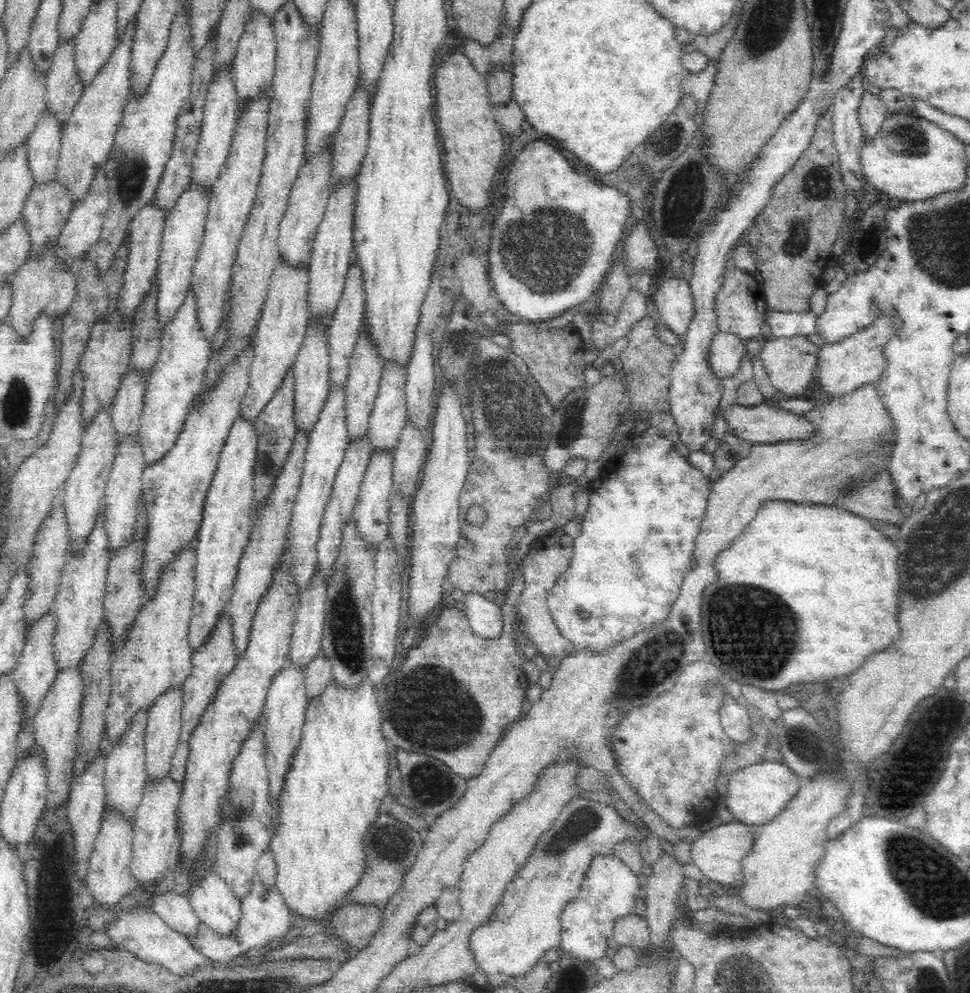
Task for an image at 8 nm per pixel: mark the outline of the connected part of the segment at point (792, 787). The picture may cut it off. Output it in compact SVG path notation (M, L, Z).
M757 759L755 764L748 764L728 777L728 808L740 821L760 826L779 816L784 807L798 794L804 781L802 776L783 760L776 762Z

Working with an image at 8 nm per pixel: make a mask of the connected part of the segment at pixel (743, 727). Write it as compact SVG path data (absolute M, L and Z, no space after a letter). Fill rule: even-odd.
M728 694L727 703L720 709L721 725L725 733L741 746L746 744L752 747L752 734L750 734L750 715L748 711Z

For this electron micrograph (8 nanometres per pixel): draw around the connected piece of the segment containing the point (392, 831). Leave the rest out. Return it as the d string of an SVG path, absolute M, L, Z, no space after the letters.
M377 813L374 820L366 826L362 838L362 873L355 886L337 900L353 906L368 906L369 908L382 907L397 891L404 886L408 870L411 870L414 859L423 846L423 832L415 831L400 821Z

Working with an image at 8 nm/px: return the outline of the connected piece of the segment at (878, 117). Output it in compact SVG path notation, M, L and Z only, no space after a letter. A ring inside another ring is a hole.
M864 92L859 108L859 123L863 130L863 143L873 143L888 114L880 95Z

